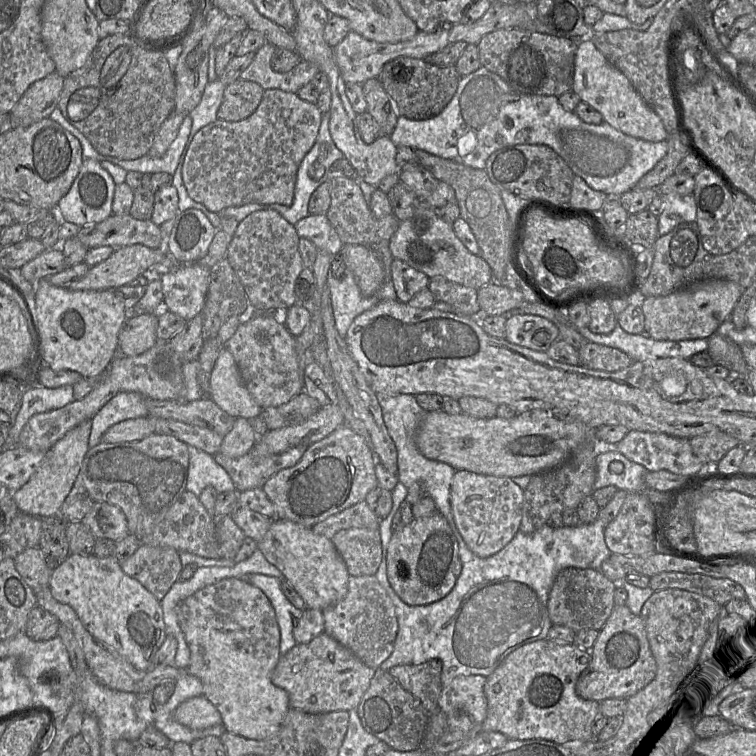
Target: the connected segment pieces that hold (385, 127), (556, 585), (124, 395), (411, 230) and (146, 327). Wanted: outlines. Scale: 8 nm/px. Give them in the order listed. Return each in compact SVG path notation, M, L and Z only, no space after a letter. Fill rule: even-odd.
M378 78L365 81L362 87L367 102L367 111L378 123L381 135L390 136L399 117L394 102Z
M565 568L557 574L549 592L549 617L553 625L568 627L575 633L586 629L600 631L615 607L615 589L615 583L599 570Z
M120 392L108 401L91 419L88 447L101 443L103 434L122 421L147 417L146 397L137 392Z
M420 200L419 207L415 210L412 217L400 222L396 232L389 240L389 249L394 258L402 260L412 268L423 272L428 278L442 276L447 280L474 288L476 290L493 281L492 269L489 264L480 256L473 255L463 245L456 236L452 224L442 220L437 214L437 208L431 208Z
M141 314L126 319L118 335L119 351L125 356L137 356L150 349L158 340L156 314Z

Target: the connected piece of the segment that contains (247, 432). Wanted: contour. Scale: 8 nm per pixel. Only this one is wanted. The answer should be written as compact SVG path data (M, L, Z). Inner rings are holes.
M236 418L233 428L223 439L219 453L229 458L239 458L252 450L257 439L251 421Z

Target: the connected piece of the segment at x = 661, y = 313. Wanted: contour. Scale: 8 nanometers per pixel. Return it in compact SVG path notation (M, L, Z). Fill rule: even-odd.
M706 279L666 296L645 298L641 307L644 333L657 341L708 339L726 319L731 318L744 290L730 280Z

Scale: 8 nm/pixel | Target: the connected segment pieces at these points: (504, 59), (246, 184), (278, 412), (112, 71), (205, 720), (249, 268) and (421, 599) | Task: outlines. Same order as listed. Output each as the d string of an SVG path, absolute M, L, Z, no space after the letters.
M520 28L489 32L477 43L481 66L500 76L512 91L556 97L572 91L577 47L570 38Z
M268 89L264 90L258 108L248 118L237 122L217 119L204 126L194 135L182 166L182 180L188 195L215 213L249 203L290 206L298 168L317 140L322 114L316 103L302 100L297 93Z
M301 392L288 403L277 408L263 409L259 417L266 424L269 431L295 426L303 423L320 410L319 402Z
M128 33L115 34L100 39L86 63L64 78L58 107L99 154L135 160L148 154L162 123L174 111L175 92L174 72L163 52L140 47Z
M203 695L180 703L173 712L173 718L191 729L205 729L222 724L221 714Z
M273 209L253 212L239 222L226 257L256 312L285 311L298 304L295 284L304 268L299 239L295 226Z
M439 512L414 519L402 530L393 532L388 545L387 578L397 596L409 606L434 603L454 588L453 568L459 560L458 542L446 518Z

